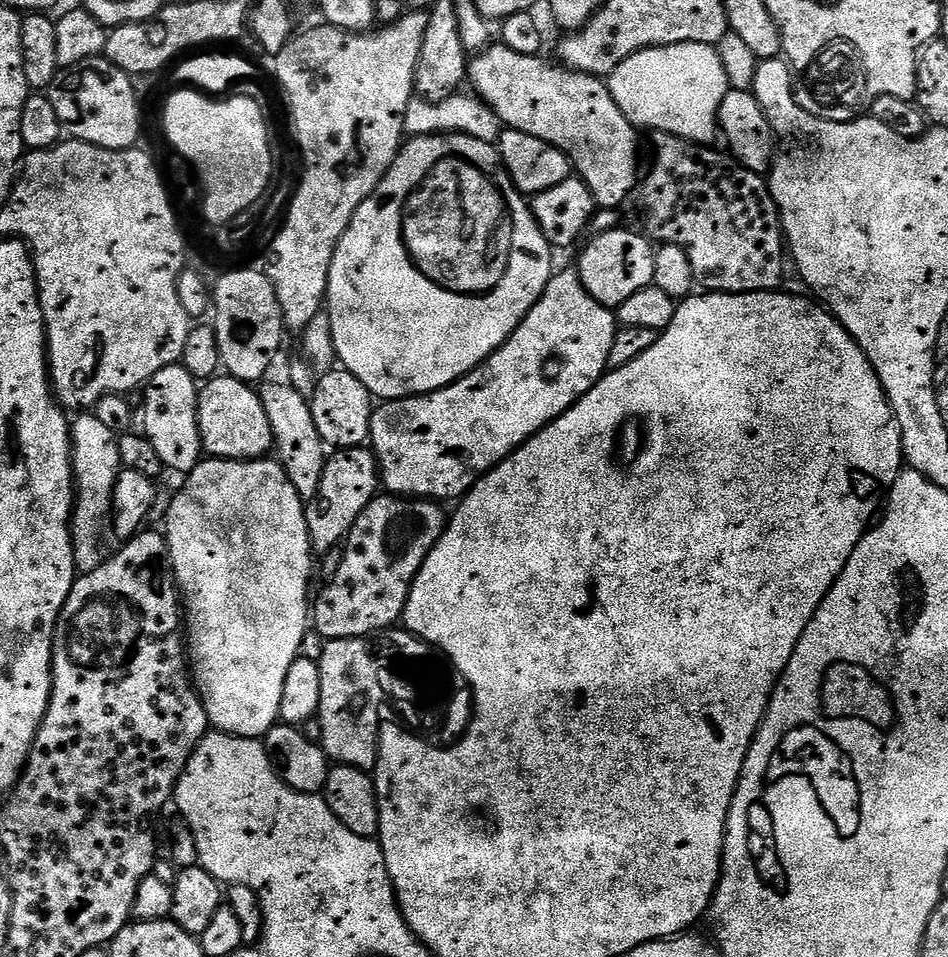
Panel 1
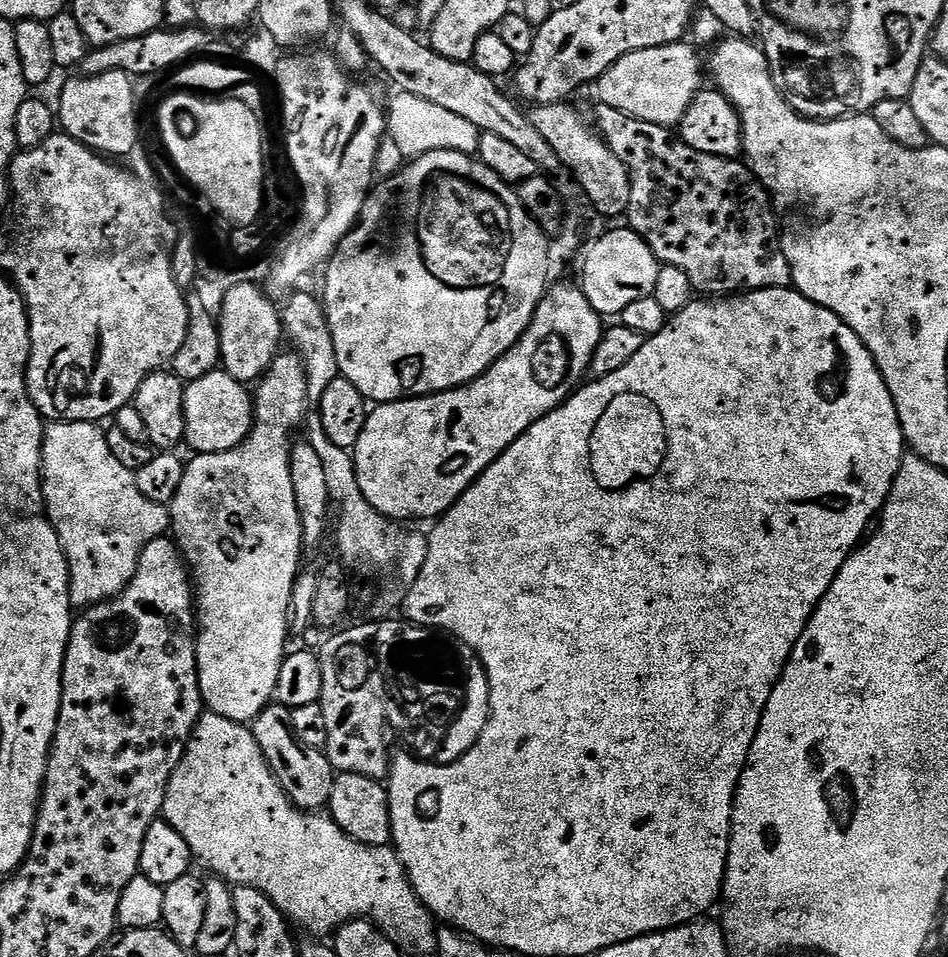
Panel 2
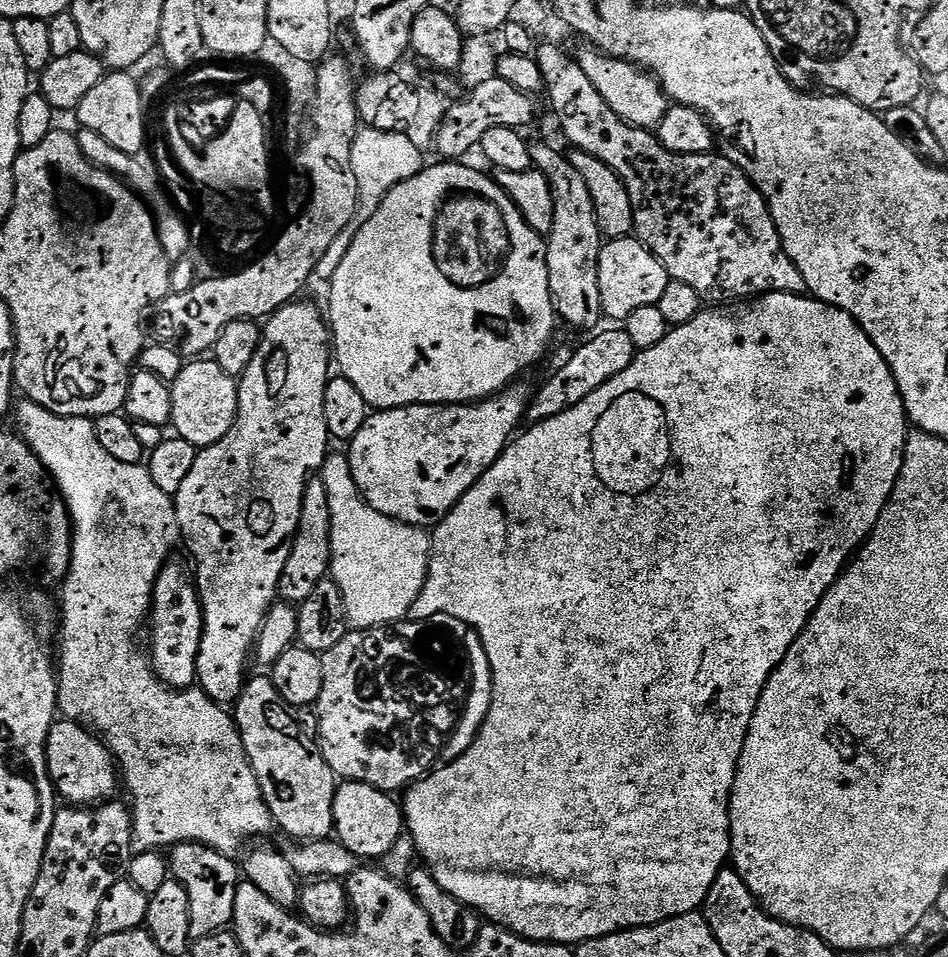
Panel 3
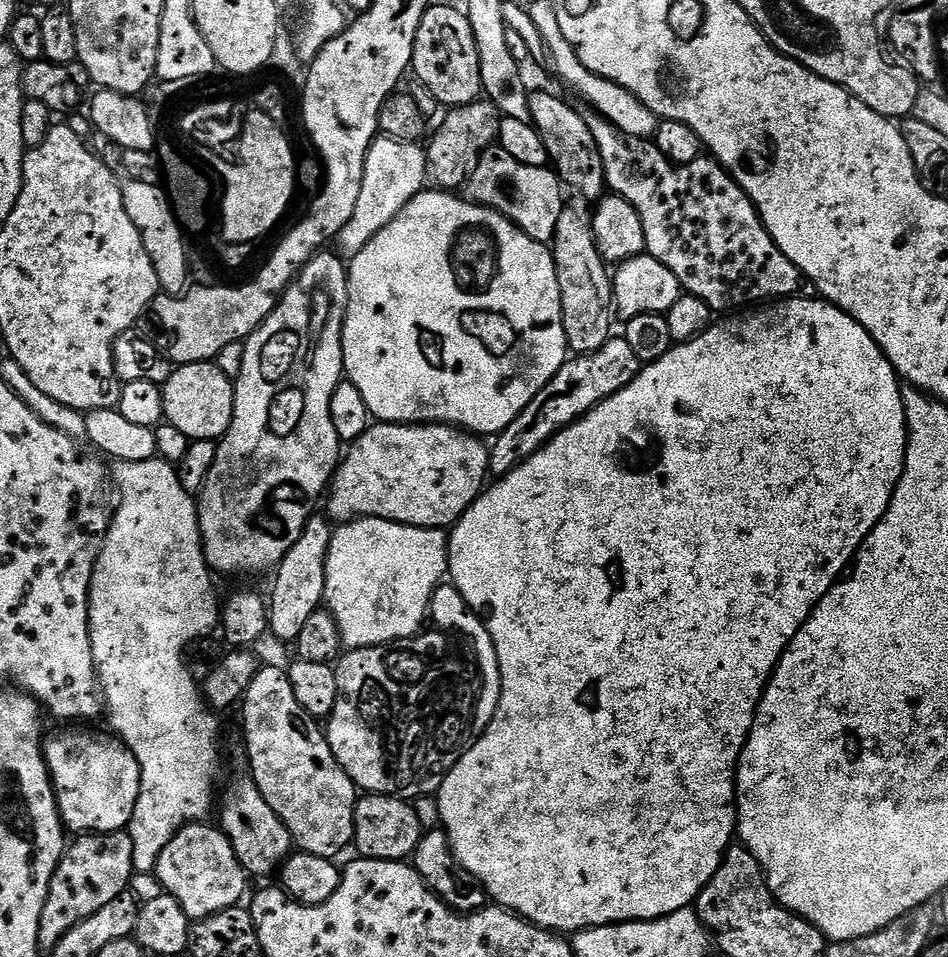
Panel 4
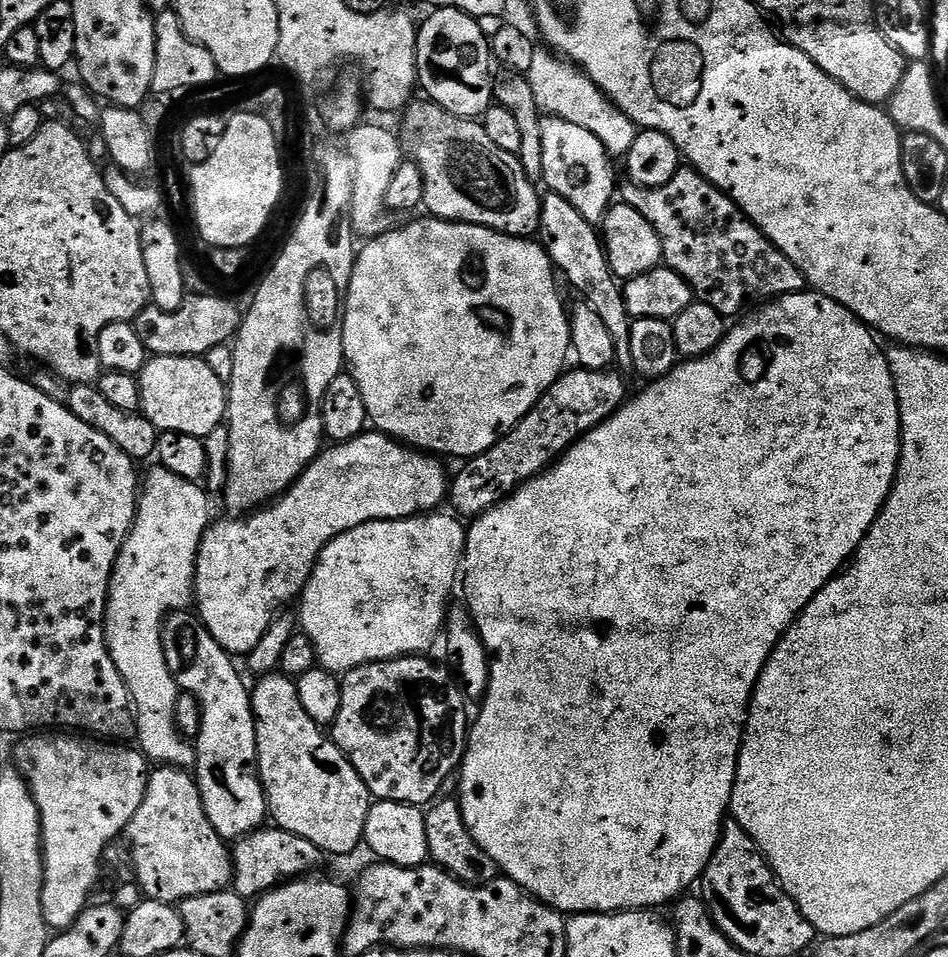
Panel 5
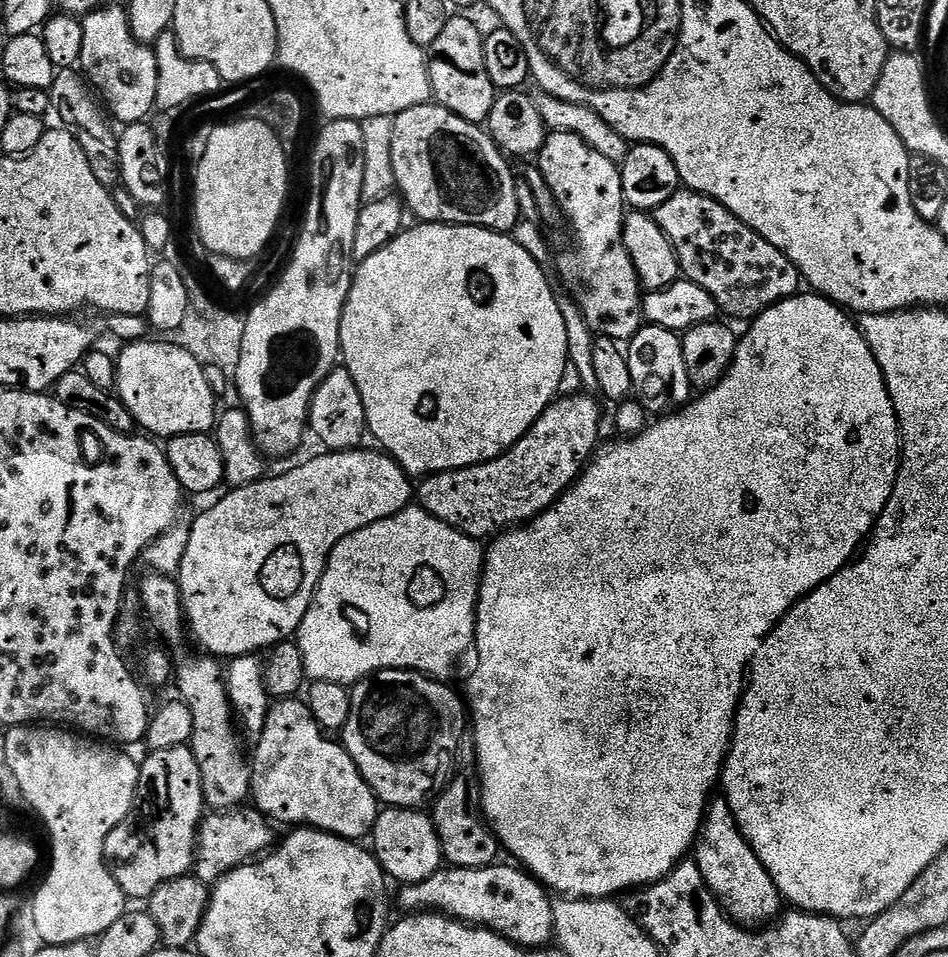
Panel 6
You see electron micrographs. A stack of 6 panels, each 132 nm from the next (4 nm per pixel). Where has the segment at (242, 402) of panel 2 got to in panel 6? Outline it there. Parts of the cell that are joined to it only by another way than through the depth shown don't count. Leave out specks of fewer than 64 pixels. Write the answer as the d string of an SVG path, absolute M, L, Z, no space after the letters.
M145 338L125 343L120 356L115 357L118 399L128 407L137 425L153 437L211 433L218 419L218 396L212 393L205 366L185 349L167 342L151 344L150 341Z

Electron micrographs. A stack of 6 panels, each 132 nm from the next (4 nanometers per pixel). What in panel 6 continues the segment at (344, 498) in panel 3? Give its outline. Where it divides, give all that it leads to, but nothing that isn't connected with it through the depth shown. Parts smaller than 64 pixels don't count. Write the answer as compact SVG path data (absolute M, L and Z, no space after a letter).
M419 506L404 508L398 514L386 518L382 522L374 522L370 526L342 538L342 542L338 542L338 546L334 546L334 550L328 553L328 562L324 567L319 585L316 587L312 604L306 610L306 616L302 618L296 635L296 643L304 659L307 679L355 686L360 681L373 676L375 672L385 672L387 668L402 668L409 672L422 672L425 676L433 678L448 678L444 676L450 675L455 670L456 663L467 652L469 655L476 643L476 603L480 597L480 577L484 574L485 555L481 541L446 526L446 522L434 518L426 509Z

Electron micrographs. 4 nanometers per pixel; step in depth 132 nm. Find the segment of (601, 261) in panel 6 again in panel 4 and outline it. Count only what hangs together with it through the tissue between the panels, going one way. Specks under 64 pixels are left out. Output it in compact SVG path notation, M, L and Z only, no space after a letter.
M536 91L530 95L529 112L532 115L531 123L536 133L544 139L549 161L554 165L561 181L571 191L573 188L584 196L599 197L606 188L606 173L598 154L598 146L594 142L594 134L590 134L590 126L586 126L584 116L576 113L566 101L559 100L548 92Z

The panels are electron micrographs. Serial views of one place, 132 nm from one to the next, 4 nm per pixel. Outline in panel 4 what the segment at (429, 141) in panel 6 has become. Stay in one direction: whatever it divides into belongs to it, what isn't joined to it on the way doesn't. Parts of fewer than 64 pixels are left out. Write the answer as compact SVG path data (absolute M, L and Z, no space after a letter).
M496 146L491 150L481 151L476 169L466 181L467 188L467 195L475 203L500 212L539 244L551 245L556 240L556 228L566 212L566 188L551 167L526 166L518 162L518 158L510 158L504 148Z

